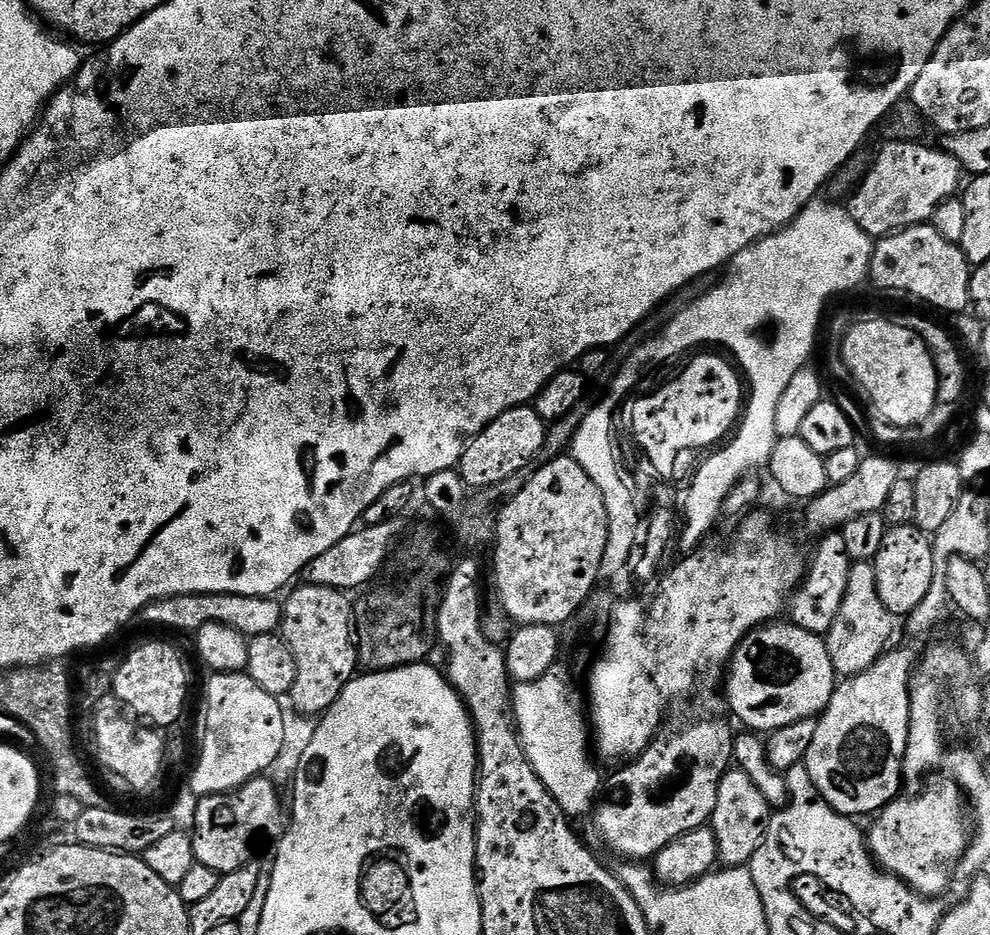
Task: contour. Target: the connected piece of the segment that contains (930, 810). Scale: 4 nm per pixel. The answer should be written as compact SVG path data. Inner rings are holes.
M945 778L941 784L934 785L921 796L906 796L893 800L871 821L872 832L870 828L866 839L872 859L891 876L897 876L901 882L910 885L914 891L929 898L943 897L943 892L948 888L948 879L952 872L954 876L954 869L970 843L970 812L966 807L964 791L955 780Z

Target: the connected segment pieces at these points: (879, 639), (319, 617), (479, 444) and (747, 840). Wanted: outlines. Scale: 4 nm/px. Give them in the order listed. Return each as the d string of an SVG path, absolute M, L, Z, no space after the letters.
M872 562L853 563L850 578L846 578L846 598L842 598L842 606L838 610L838 618L834 618L834 626L830 626L826 643L830 662L834 666L837 677L857 676L870 670L879 662L881 656L889 651L892 631L898 624L897 617L886 610L882 597L878 594L878 574Z
M301 583L299 587L293 587L287 593L288 600L283 601L282 635L294 654L294 663L298 666L298 678L294 678L290 701L292 700L294 711L301 712L304 716L319 718L330 706L334 706L344 687L358 672L358 644L354 639L354 604L353 601L348 601L349 597L345 593L339 592L336 588L305 583Z
M521 406L506 410L464 445L464 453L458 465L459 474L469 489L494 486L525 471L529 467L527 464L543 453L547 433L546 421L536 413L535 407Z
M729 770L724 775L718 786L718 806L714 806L710 821L710 826L718 838L719 863L724 868L743 868L751 865L758 846L762 846L766 838L773 811L762 790L754 786L750 774L742 770Z

